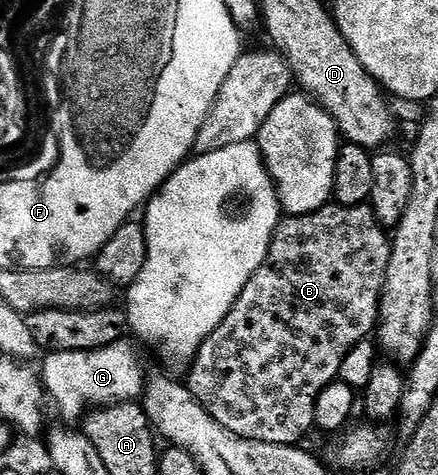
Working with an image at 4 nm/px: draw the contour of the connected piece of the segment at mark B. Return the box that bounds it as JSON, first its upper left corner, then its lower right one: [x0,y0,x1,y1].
[185,204,391,446]

